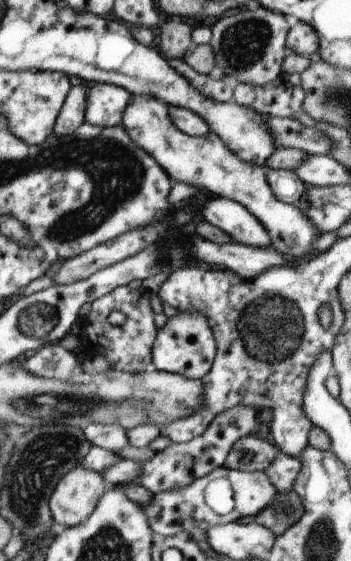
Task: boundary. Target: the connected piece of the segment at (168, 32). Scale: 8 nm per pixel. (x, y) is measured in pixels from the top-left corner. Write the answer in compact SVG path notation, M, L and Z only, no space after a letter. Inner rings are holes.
M165 17L158 29L160 29L158 50L167 61L169 59L182 60L184 54L192 49L191 31L182 21L170 21Z

